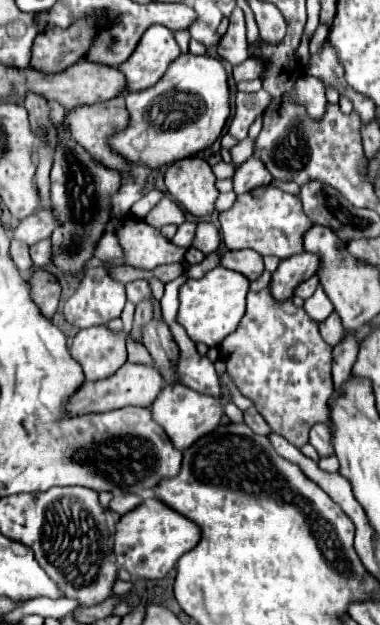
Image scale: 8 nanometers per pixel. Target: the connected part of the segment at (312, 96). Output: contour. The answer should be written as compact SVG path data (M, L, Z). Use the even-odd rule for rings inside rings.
M306 74L296 82L296 88L290 96L294 100L298 100L302 106L306 106L308 114L318 120L318 118L324 116L324 110L326 110L324 90L326 90L326 86L320 78L314 78L314 76Z

